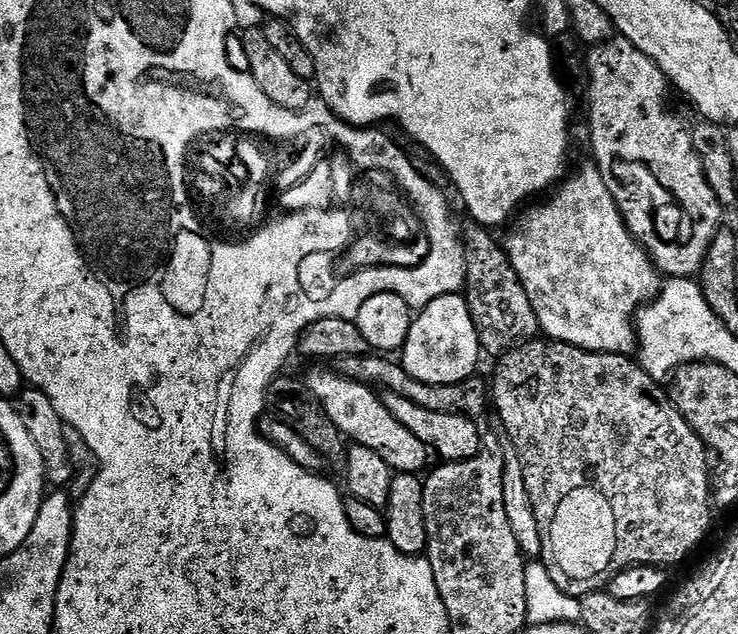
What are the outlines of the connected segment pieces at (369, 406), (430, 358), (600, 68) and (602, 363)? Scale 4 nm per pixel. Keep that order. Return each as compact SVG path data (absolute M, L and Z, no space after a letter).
M324 366L313 368L316 369L306 377L310 394L314 394L322 410L326 410L326 418L330 418L330 422L334 422L334 426L338 426L340 433L352 444L361 444L366 446L366 450L374 450L374 454L378 454L382 462L392 467L393 473L420 474L429 467L430 450L424 445L422 438L406 430L406 426L402 426L402 422L398 422L398 418L394 418L394 414L386 410L383 399L369 385L354 382L335 370L327 372L324 369L327 367Z
M460 294L439 296L419 309L402 349L404 369L418 382L427 384L453 384L477 375L476 363L480 356L480 339L474 330L468 304Z
M613 38L589 47L586 52L586 76L588 72L588 136L592 139L592 156L597 168L600 169L602 178L606 182L606 190L610 190L610 194L614 198L614 202L618 206L618 210L622 214L622 218L626 222L626 226L630 230L630 234L636 241L642 245L648 252L648 256L656 265L656 271L665 277L686 276L695 277L699 273L700 267L706 254L708 246L716 233L721 231L720 212L722 205L718 202L718 198L714 194L714 190L710 190L710 182L706 182L706 174L702 170L702 162L698 158L698 154L692 145L692 133L676 116L668 113L668 92L670 93L670 81L664 75L664 71L660 69L652 59L646 54L642 54L642 50L638 50L634 45L623 38Z
M533 338L504 353L497 364L500 365L497 366L496 373L490 376L490 400L494 405L494 412L496 408L505 430L508 431L507 439L516 447L524 463L530 506L534 506L534 518L538 518L538 530L542 530L540 556L542 563L550 570L550 578L554 578L558 590L577 598L585 596L587 592L599 592L623 568L635 564L680 564L703 542L704 535L712 524L713 512L710 507L710 479L708 480L709 449L677 410L669 393L665 389L663 392L658 381L650 378L650 374L635 359L619 356L617 352L587 352L578 346L563 344L560 340Z

